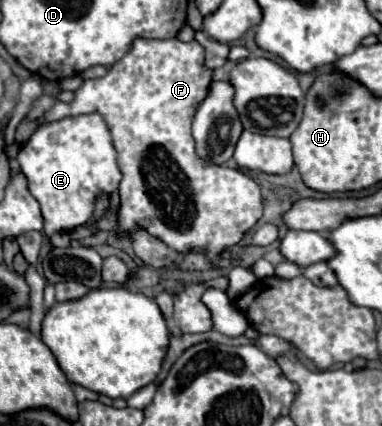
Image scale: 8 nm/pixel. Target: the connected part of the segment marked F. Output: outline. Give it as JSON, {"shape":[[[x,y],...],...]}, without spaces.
{"shape":[[[177,37],[163,41],[135,39],[131,51],[117,61],[105,77],[85,81],[75,91],[75,99],[71,103],[57,101],[47,113],[43,113],[43,117],[39,117],[39,123],[43,125],[81,113],[103,115],[117,149],[117,165],[123,173],[119,185],[121,205],[117,209],[115,231],[131,237],[133,231],[143,229],[179,253],[203,251],[207,261],[217,265],[221,261],[221,253],[227,247],[237,245],[243,235],[257,225],[263,215],[263,199],[259,185],[249,175],[237,169],[215,165],[197,155],[195,139],[191,135],[191,121],[211,83],[211,71],[203,67],[203,59],[205,49],[197,41],[183,43]]]}

